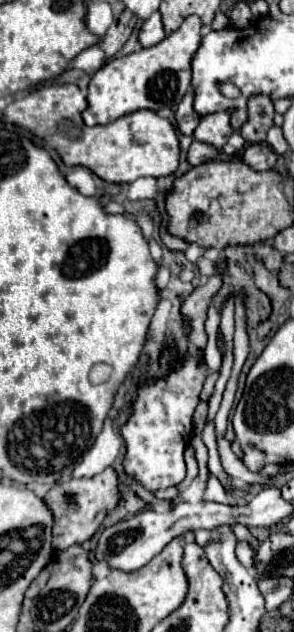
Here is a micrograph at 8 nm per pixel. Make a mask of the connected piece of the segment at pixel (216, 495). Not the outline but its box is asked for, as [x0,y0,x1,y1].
[204,475,232,503]

